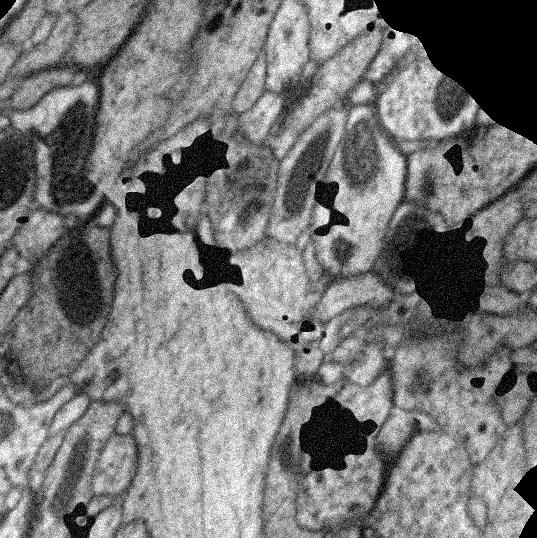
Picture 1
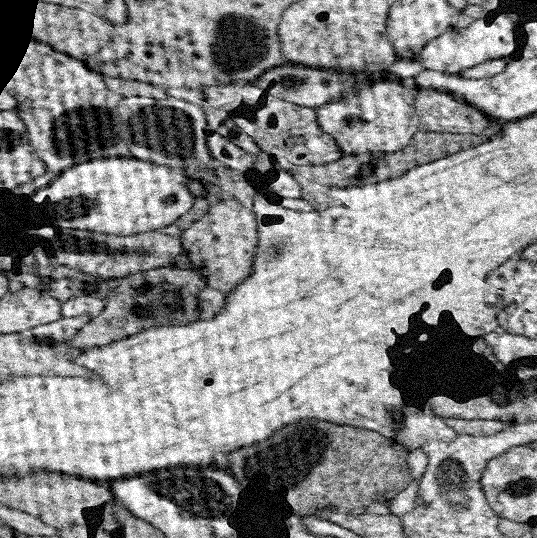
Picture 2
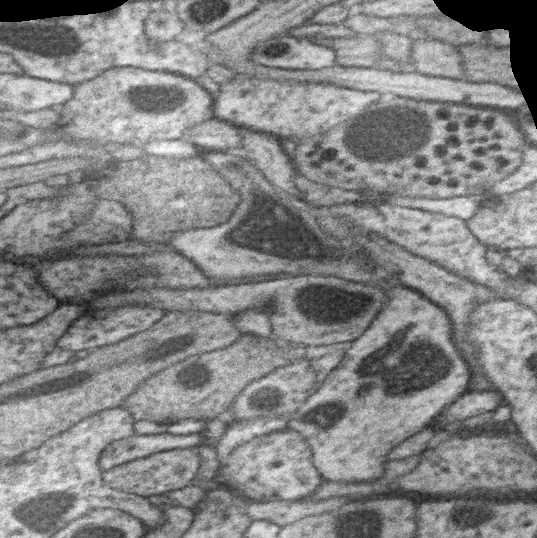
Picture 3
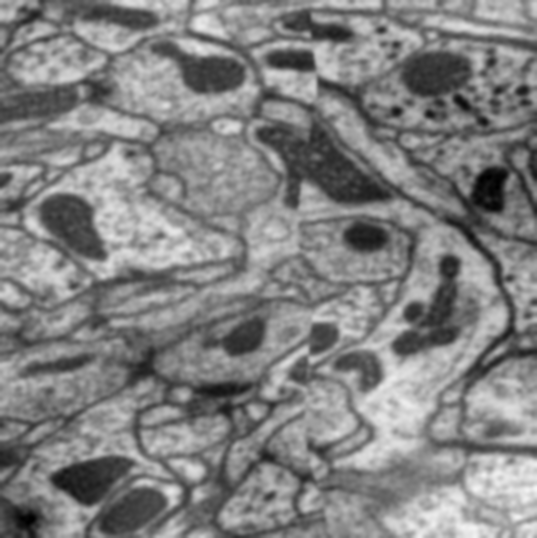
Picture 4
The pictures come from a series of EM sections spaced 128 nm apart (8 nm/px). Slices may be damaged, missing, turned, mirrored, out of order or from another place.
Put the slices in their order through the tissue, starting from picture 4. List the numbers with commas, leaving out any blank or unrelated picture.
4, 3, 1, 2

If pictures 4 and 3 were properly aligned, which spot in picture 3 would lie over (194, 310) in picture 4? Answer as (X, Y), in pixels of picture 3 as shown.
(151, 342)

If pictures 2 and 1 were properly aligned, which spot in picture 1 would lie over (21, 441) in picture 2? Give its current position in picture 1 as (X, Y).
(157, 17)

